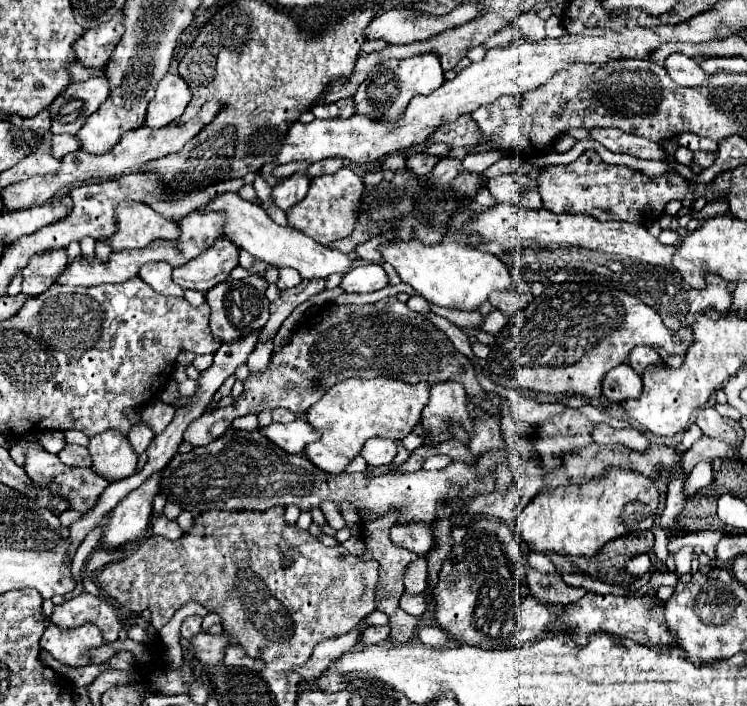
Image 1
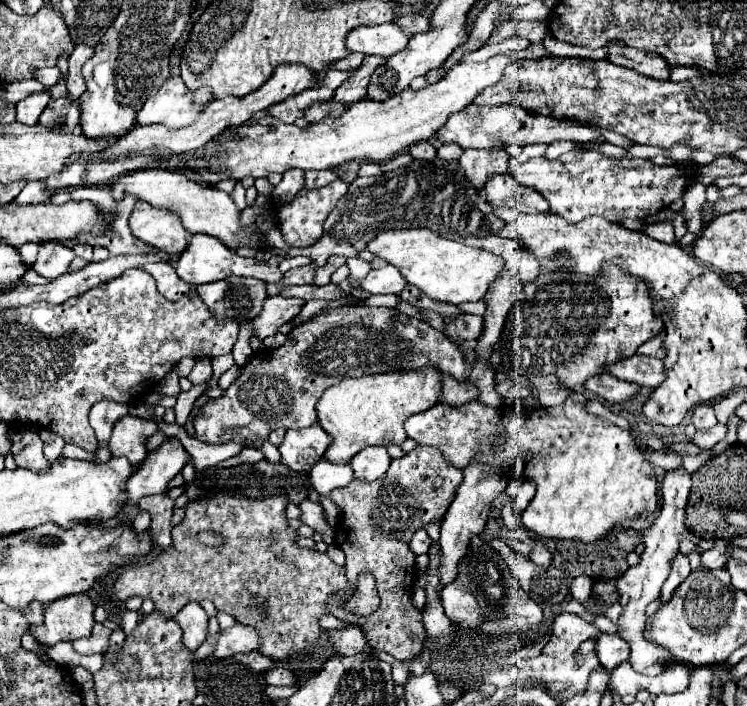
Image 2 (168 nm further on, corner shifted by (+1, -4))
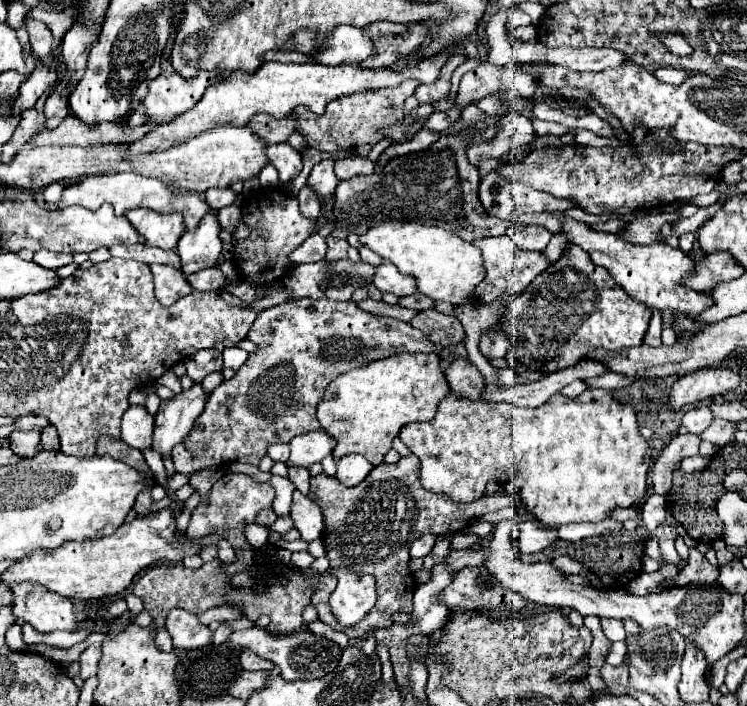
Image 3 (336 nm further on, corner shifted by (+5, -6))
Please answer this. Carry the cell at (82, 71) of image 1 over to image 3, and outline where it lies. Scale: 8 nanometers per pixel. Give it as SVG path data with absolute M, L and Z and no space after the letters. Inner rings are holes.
M26 19L26 27L28 27L28 33L30 33L30 45L32 45L32 51L44 59L44 57L50 57L52 55L52 33L50 29L40 23L40 21L32 21L32 19Z

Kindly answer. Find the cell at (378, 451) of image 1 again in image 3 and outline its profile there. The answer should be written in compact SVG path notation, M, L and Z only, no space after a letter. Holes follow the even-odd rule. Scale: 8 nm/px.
M346 455L346 457L338 459L336 467L338 467L336 479L340 483L344 483L346 487L356 487L374 469L374 465L364 455Z

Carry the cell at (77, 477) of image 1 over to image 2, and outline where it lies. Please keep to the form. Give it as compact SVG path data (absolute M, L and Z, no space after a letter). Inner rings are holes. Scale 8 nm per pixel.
M26 431L22 441L12 445L12 455L16 459L18 467L26 467L30 471L44 471L48 469L48 461L42 453L42 439L38 437L38 431Z

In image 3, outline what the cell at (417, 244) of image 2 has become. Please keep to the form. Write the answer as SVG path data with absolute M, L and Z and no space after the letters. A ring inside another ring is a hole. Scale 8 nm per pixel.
M382 223L362 235L360 243L370 247L382 259L394 263L400 273L414 277L418 291L434 301L464 305L474 299L474 289L484 279L486 269L480 249L458 239L452 231L442 231L440 227L420 223Z

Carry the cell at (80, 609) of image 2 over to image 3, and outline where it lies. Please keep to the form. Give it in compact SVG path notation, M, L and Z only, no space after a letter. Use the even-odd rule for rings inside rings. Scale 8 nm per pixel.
M20 583L12 587L14 593L14 615L30 623L40 633L50 633L56 629L76 631L74 605L68 597L46 591L32 583Z

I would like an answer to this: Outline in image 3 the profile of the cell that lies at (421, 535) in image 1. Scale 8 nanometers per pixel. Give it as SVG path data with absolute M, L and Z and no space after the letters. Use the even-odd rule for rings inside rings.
M422 535L420 539L414 541L414 545L410 549L410 557L426 557L430 553L434 541L436 541L436 535Z

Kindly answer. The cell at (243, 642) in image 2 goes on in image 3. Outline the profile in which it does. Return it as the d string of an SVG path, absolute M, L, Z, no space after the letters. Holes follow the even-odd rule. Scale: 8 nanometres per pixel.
M250 627L244 631L232 631L228 637L226 645L230 649L250 649L262 659L272 661L278 669L284 681L294 683L294 681L306 681L306 679L320 679L326 673L330 673L340 659L342 649L336 643L330 643L328 639L322 639L310 631L298 631L294 635L270 635L262 627Z

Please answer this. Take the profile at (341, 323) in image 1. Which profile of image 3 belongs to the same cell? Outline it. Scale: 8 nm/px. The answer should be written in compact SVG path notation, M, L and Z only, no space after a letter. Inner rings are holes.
M302 299L298 303L282 303L260 313L248 333L248 339L258 345L258 351L248 357L248 361L236 371L230 381L220 383L196 419L194 429L186 437L186 443L180 445L182 451L174 451L172 461L178 473L192 475L204 467L218 467L222 463L242 461L258 465L266 455L268 445L288 443L292 437L322 429L316 419L316 405L320 403L328 383L342 373L364 367L372 361L380 361L398 353L436 353L440 355L440 347L432 343L420 329L414 329L410 323L380 317L366 313L356 307L352 301L312 301Z

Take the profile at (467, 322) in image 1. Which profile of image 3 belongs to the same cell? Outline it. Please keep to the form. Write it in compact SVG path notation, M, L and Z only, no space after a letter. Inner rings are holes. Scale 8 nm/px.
M420 291L412 293L412 295L406 295L406 297L400 297L398 301L400 307L408 307L408 309L416 309L416 311L424 311L424 309L432 309L434 307L434 301L426 295L422 295Z

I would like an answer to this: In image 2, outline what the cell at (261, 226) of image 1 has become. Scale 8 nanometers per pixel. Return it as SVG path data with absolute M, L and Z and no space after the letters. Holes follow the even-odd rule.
M148 167L148 169L140 169L136 173L128 173L120 179L116 179L110 185L110 189L112 189L114 199L124 199L126 195L134 195L142 201L148 201L150 205L154 205L158 209L168 209L172 213L178 213L180 219L182 219L182 225L186 227L186 231L190 231L192 235L194 233L212 235L212 237L220 239L232 251L246 237L262 239L260 231L254 229L254 225L246 225L246 227L240 225L240 211L238 211L238 207L234 205L234 201L228 193L218 191L214 187L204 187L200 183L194 183L184 173Z

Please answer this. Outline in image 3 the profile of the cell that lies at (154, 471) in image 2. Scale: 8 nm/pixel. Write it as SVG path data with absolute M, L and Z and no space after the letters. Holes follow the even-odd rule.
M194 383L192 389L178 393L170 401L160 403L160 411L154 419L154 443L152 449L162 457L172 457L174 445L182 443L200 411L204 411L208 393L204 393L200 383Z

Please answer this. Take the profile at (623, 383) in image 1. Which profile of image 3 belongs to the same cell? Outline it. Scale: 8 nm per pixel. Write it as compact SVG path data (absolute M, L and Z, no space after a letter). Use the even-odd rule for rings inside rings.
M574 381L574 383L570 383L570 385L566 385L560 393L562 395L566 395L566 397L578 397L582 391L586 391L588 389L588 385L586 385L586 381Z

